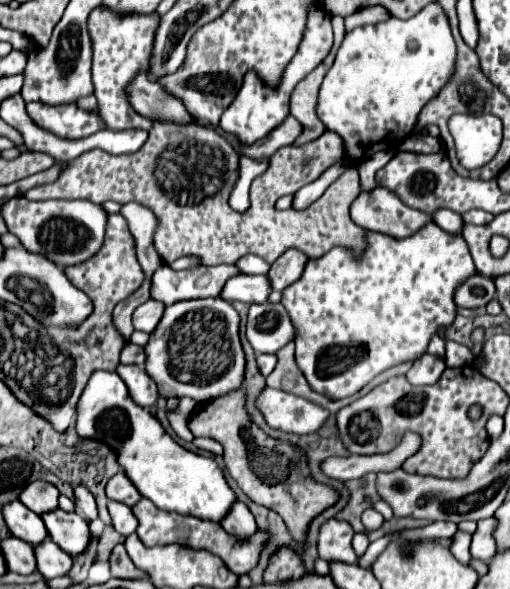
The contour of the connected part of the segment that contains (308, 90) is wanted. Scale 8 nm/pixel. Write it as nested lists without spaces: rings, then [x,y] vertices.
[[[334,16],[332,26],[334,26],[334,46],[332,46],[328,58],[322,64],[318,64],[304,80],[300,80],[290,96],[290,114],[302,124],[302,134],[294,142],[296,146],[316,140],[324,132],[324,126],[316,116],[316,98],[318,98],[322,78],[330,70],[330,66],[334,62],[334,54],[344,38],[344,20],[340,16]]]

